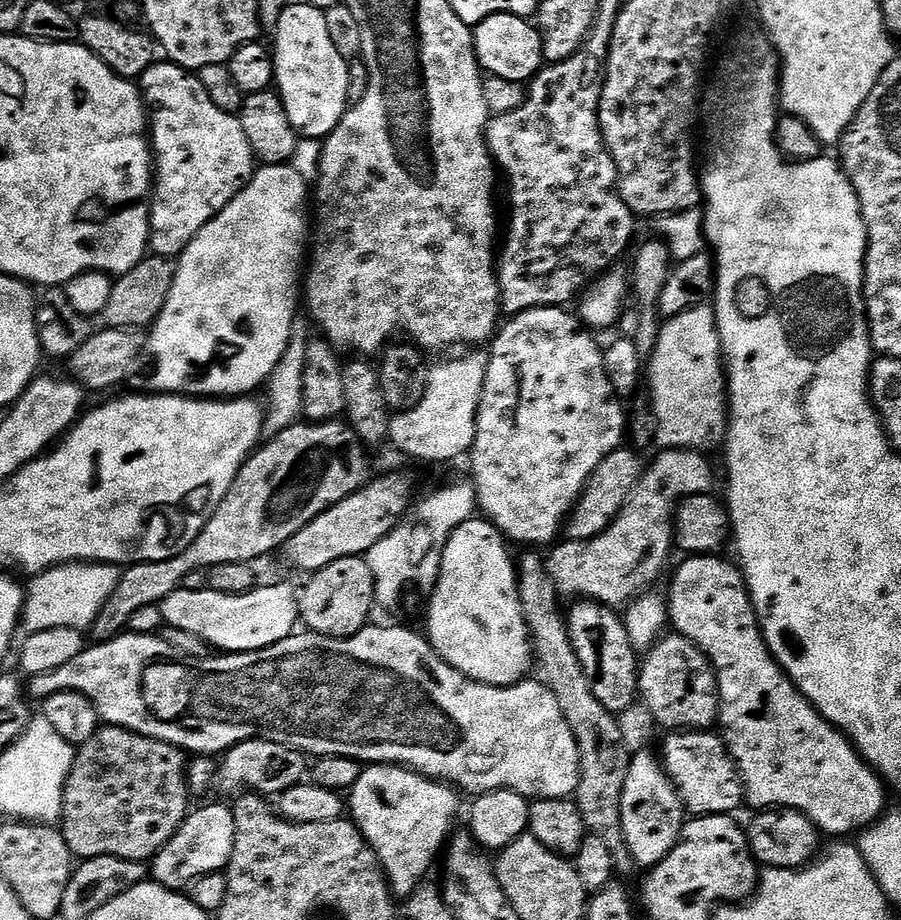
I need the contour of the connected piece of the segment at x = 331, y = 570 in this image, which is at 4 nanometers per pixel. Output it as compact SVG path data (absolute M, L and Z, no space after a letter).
M364 556L338 558L322 570L311 573L304 592L299 593L300 620L307 631L318 636L331 636L334 640L347 640L358 634L369 623L368 615L374 609L376 583Z

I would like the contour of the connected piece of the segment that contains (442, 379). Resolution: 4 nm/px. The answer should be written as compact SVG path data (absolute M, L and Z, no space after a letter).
M480 350L469 352L472 352L469 356L460 356L457 360L438 365L428 376L424 397L391 417L390 444L398 451L416 460L440 464L443 460L456 460L471 449L476 437L476 411L480 409L488 357Z

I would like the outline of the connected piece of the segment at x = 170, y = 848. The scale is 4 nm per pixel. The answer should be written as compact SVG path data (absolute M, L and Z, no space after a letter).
M208 804L205 808L200 808L191 813L185 820L183 826L174 834L174 838L170 838L170 842L166 842L166 846L162 846L162 850L157 852L150 861L150 876L155 883L161 884L164 888L173 890L184 890L202 879L206 874L214 874L215 872L224 872L227 869L232 851L234 850L234 834L236 827L234 826L234 814L231 807L224 804Z

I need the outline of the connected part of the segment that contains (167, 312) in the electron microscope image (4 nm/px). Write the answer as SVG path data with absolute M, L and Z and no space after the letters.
M269 164L261 167L245 184L243 190L188 243L186 250L180 253L170 298L166 298L166 306L155 324L151 325L150 335L146 340L146 356L149 361L152 359L152 373L148 376L147 391L152 394L171 394L189 398L244 398L252 394L259 384L260 387L267 385L273 370L280 364L282 354L286 354L286 346L292 337L292 323L298 319L296 303L299 300L301 303L302 300L302 269L306 264L306 249L309 244L309 185L288 164Z

